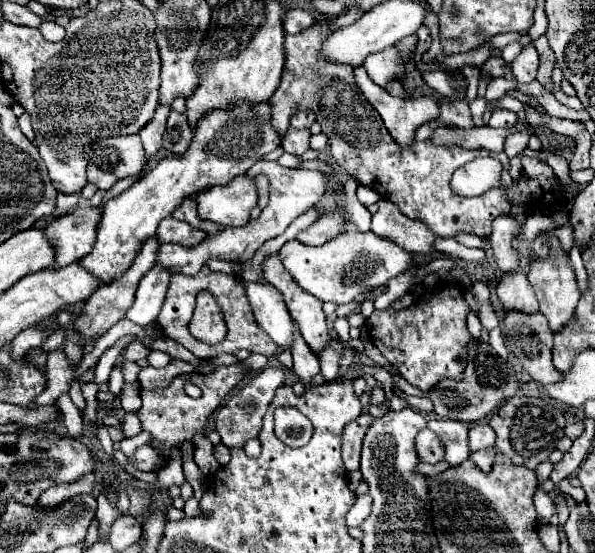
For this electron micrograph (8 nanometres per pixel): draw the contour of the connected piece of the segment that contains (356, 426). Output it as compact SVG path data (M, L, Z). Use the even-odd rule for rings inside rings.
M360 415L354 421L350 421L344 427L342 433L342 459L348 471L358 471L360 469L360 447L362 447L362 437L366 433L366 425L374 421L372 415Z

